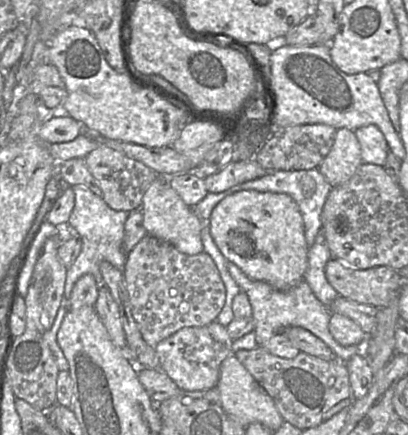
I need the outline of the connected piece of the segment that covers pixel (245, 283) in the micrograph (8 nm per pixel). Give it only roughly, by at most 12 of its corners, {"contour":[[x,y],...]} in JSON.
{"contour":[[227,268],[252,306],[258,347],[287,327],[321,339],[344,364],[367,356],[366,341],[342,346],[332,313],[300,281],[280,291]]}

